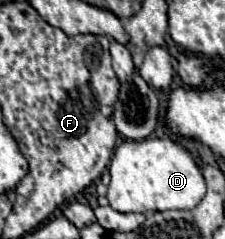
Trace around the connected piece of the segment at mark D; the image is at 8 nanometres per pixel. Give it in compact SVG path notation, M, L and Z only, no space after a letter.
M146 138L122 142L110 162L108 202L116 212L156 212L192 210L206 194L206 182L186 148L170 138Z

